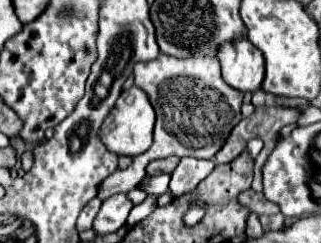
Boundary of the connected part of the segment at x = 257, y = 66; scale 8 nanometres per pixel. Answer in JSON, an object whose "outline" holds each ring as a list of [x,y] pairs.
{"outline":[[[246,37],[222,45],[218,59],[222,63],[222,77],[230,83],[230,87],[242,93],[262,89],[264,57],[258,49],[254,49],[254,45],[250,45],[250,41],[246,41]]]}

